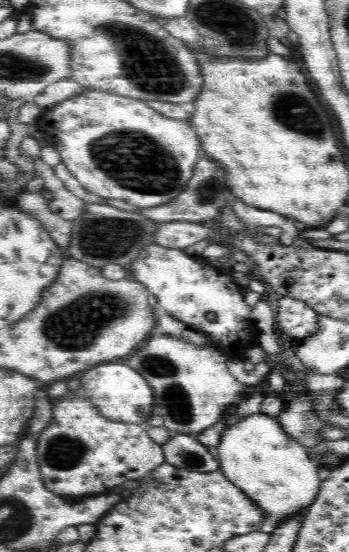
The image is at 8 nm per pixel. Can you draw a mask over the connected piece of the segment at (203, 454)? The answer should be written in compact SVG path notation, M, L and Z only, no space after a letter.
M175 434L162 445L166 462L185 470L208 473L219 471L219 461L193 434Z

